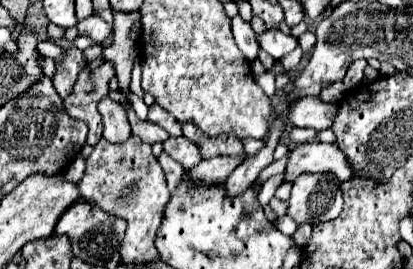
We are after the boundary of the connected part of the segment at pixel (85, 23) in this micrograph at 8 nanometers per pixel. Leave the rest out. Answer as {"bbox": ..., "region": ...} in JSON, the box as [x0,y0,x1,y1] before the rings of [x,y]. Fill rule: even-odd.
{"bbox":[77,16,113,44],"region":[[[89,16],[77,22],[77,28],[81,36],[89,36],[93,42],[99,42],[99,44],[103,44],[113,32],[111,24],[107,24],[103,18],[97,18],[97,16]]]}

